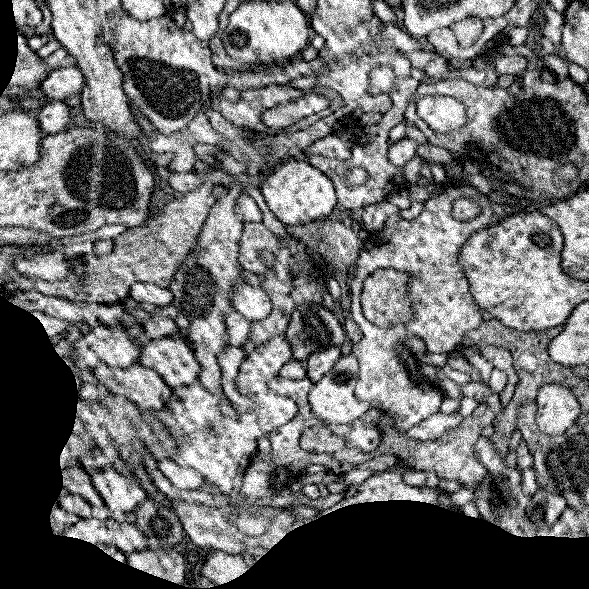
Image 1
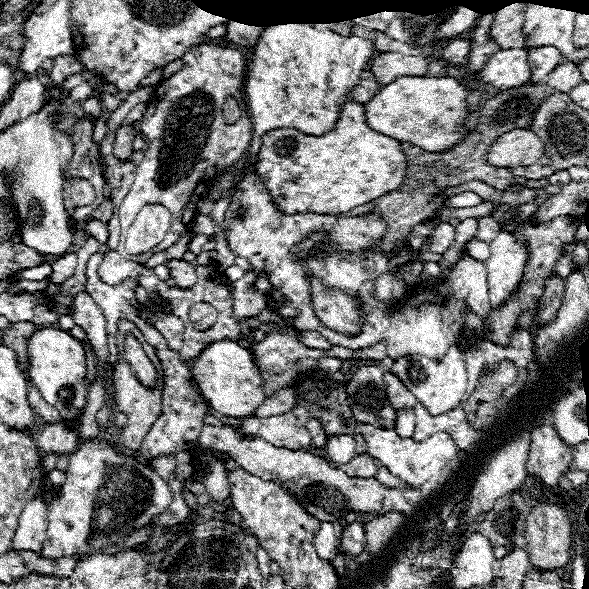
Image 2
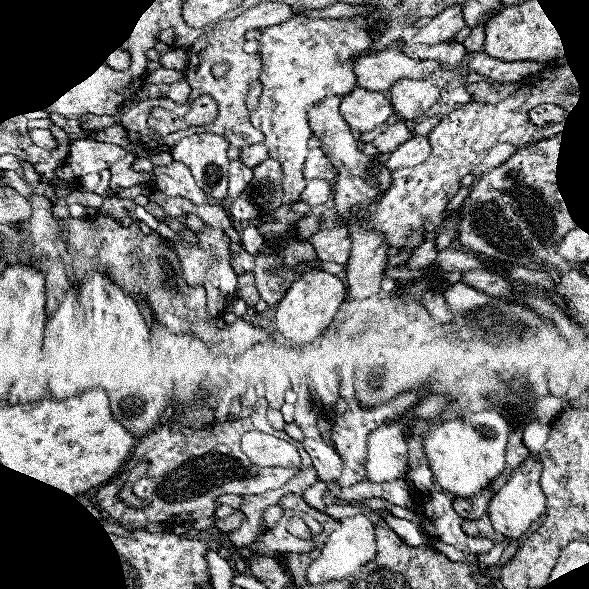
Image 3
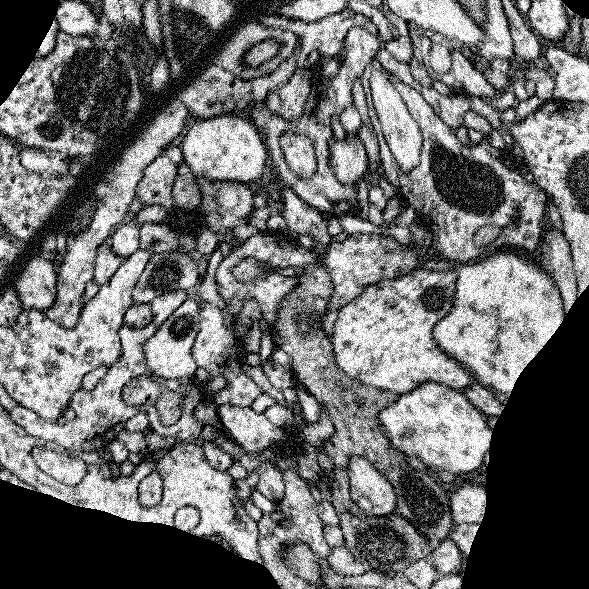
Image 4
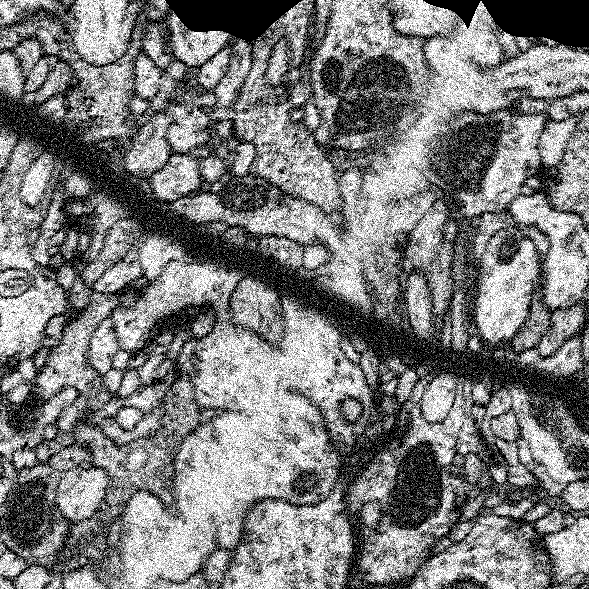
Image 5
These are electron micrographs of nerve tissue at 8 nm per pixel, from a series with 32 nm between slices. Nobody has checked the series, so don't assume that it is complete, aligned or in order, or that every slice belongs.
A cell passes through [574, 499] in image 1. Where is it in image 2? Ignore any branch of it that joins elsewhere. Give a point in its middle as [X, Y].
[569, 130]

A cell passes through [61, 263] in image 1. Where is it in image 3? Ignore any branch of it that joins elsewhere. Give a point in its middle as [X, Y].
[501, 152]

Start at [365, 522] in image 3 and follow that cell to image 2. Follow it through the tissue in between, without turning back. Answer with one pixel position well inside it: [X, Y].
[38, 160]

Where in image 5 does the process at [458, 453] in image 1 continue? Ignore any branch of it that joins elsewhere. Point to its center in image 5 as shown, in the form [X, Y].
[65, 367]

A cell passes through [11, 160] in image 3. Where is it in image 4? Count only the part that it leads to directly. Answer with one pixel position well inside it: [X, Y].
[328, 515]

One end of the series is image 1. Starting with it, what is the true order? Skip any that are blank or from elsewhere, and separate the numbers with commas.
1, 5, 2, 4, 3

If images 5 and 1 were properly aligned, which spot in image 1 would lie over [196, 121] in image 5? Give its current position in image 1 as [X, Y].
[100, 338]

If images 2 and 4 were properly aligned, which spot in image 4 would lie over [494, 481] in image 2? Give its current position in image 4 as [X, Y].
[5, 436]

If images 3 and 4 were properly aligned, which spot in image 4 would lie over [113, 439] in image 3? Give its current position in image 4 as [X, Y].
[474, 287]

